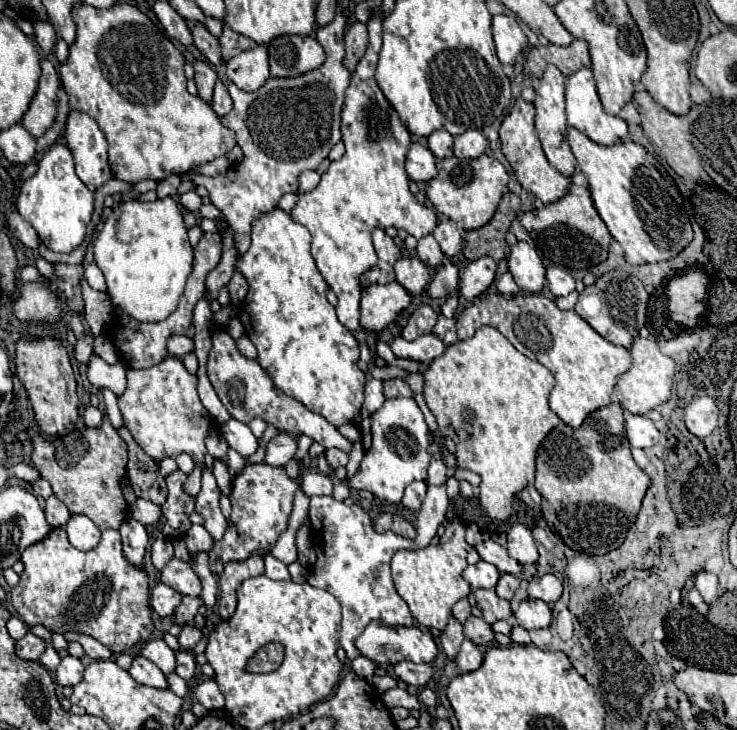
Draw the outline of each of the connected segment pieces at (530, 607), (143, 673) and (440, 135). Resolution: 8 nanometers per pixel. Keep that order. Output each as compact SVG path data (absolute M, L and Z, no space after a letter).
M525 599L515 611L515 619L517 619L517 625L525 627L527 631L543 629L543 627L549 627L551 623L551 609L545 601Z
M137 655L137 657L133 659L133 665L131 665L129 673L131 673L131 677L133 677L137 683L141 683L141 685L157 687L157 689L165 689L165 687L167 687L167 679L165 679L165 675L159 671L159 667L157 667L153 661L149 661L149 659L141 657L141 655Z
M435 131L427 137L427 147L431 149L431 153L437 157L437 159L445 159L445 157L451 157L453 151L453 137L447 133L447 131Z

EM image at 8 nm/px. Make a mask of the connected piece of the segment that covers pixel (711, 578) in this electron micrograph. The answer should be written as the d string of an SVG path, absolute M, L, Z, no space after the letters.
M699 571L697 573L697 577L695 577L695 587L699 589L699 593L703 595L703 599L705 599L705 603L711 603L711 601L715 601L717 599L717 595L719 595L719 591L717 591L717 575L715 573L711 573L711 571Z

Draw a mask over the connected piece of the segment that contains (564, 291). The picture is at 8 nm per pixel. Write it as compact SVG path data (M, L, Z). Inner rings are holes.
M551 266L547 269L547 283L549 289L555 297L563 297L569 295L571 291L575 291L575 279L573 279L570 269L564 266Z

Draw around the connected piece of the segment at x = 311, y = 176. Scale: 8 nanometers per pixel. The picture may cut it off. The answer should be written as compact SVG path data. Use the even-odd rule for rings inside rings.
M305 171L301 177L299 177L299 189L297 189L297 195L305 195L309 191L313 191L319 183L319 173L317 171Z

